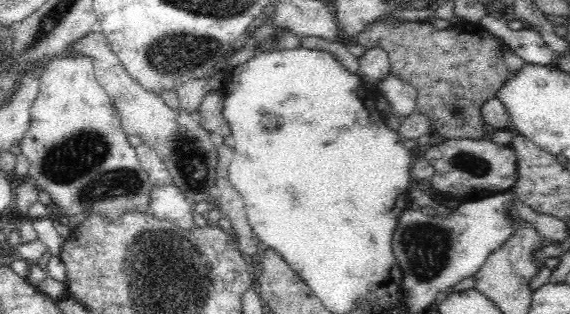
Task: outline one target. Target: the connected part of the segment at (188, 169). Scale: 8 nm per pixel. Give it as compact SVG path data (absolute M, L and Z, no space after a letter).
M90 32L85 38L70 44L74 56L86 55L94 60L95 77L116 106L121 125L127 135L138 136L162 158L170 173L170 183L176 185L193 205L215 195L218 157L210 133L202 127L199 118L182 109L172 110L160 95L150 93L137 82L132 82L118 57L101 33Z

